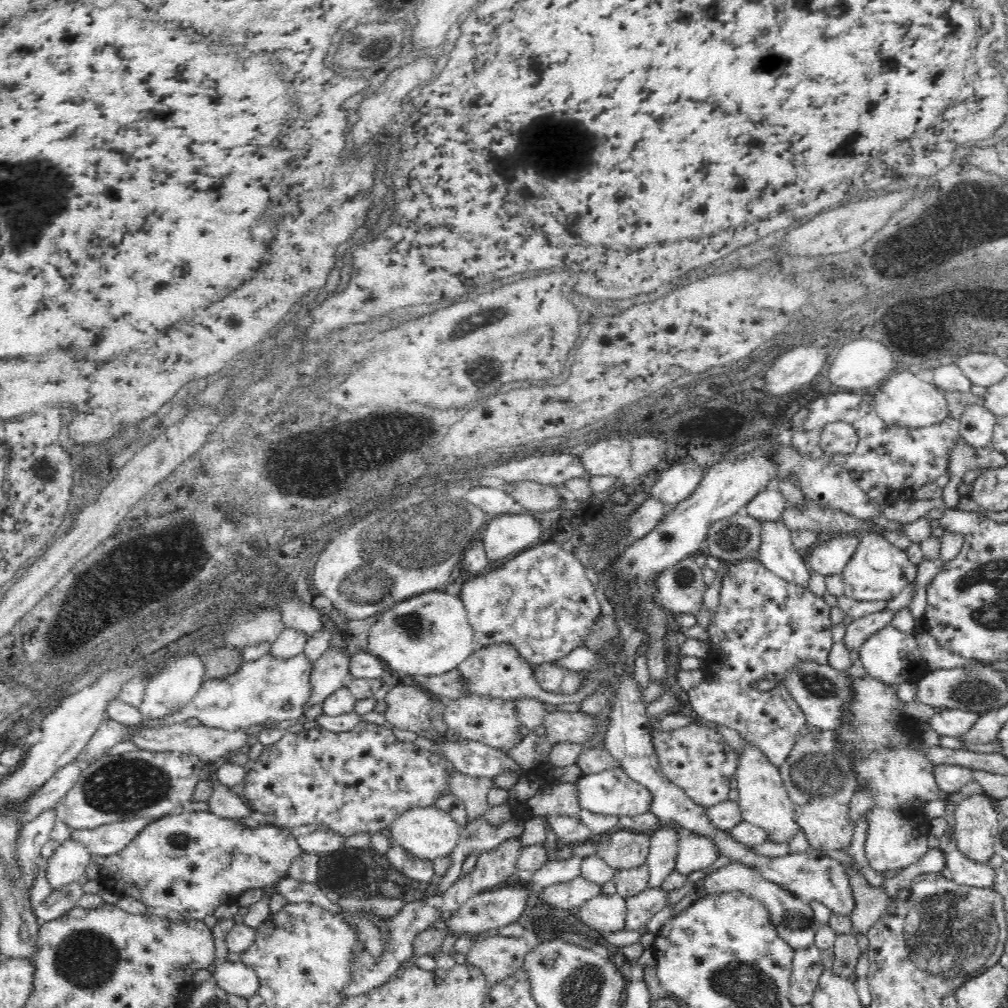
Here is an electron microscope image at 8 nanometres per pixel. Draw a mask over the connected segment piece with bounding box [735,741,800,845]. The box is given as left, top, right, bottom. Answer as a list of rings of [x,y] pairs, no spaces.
[[[745,741],[735,777],[738,780],[739,799],[737,801],[743,820],[763,828],[773,843],[789,845],[800,828],[794,816],[795,804],[783,784],[779,768],[769,762],[760,748]]]

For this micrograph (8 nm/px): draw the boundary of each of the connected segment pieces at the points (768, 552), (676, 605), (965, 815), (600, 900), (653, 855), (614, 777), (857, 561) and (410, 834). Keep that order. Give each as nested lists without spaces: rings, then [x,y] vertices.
[[[780,520],[761,521],[759,561],[776,576],[808,589],[810,573],[801,553],[794,549],[791,530]]]
[[[692,556],[665,568],[656,577],[654,600],[667,612],[694,614],[703,607],[702,596],[706,589],[702,568]]]
[[[986,794],[963,797],[955,805],[954,837],[958,850],[972,862],[988,863],[996,854],[994,844],[999,833],[998,812]]]
[[[618,893],[600,894],[591,898],[579,908],[579,915],[584,924],[594,932],[620,932],[624,928],[627,905],[626,899]]]
[[[664,825],[650,836],[650,852],[646,864],[649,866],[648,889],[658,888],[675,871],[678,858],[678,838],[682,832],[675,825]]]
[[[621,767],[610,768],[599,774],[584,775],[574,784],[578,790],[580,808],[588,809],[590,812],[620,817],[638,816],[650,811],[652,794],[642,784],[631,780]]]
[[[870,533],[861,538],[856,552],[841,572],[846,596],[856,601],[880,601],[896,598],[900,591],[914,582],[918,565],[914,565],[906,552],[888,543],[888,539],[880,533]]]
[[[435,805],[424,808],[413,808],[406,811],[389,826],[391,841],[402,846],[411,855],[420,859],[433,861],[436,858],[449,856],[461,838],[461,822],[449,812],[440,810]]]

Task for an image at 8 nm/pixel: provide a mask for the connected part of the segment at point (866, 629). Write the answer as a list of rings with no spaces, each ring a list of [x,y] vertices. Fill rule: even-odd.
[[[883,609],[860,618],[854,619],[846,628],[844,644],[848,652],[860,650],[862,643],[875,632],[890,625],[894,611]]]

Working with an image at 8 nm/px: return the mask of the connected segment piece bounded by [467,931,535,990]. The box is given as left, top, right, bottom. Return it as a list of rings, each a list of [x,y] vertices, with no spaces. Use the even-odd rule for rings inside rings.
[[[502,931],[498,935],[483,936],[476,941],[467,952],[467,963],[478,967],[486,977],[488,990],[494,984],[502,982],[511,973],[522,968],[525,956],[533,949],[534,940],[529,936],[513,937],[506,936]]]

